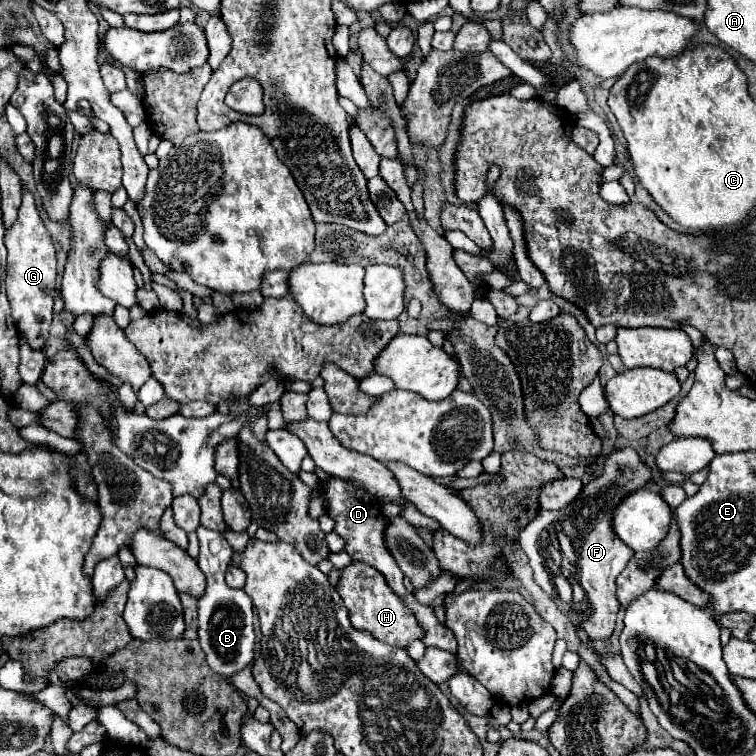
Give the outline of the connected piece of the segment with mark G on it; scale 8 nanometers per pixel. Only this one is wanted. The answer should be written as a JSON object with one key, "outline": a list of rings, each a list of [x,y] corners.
{"outline":[[[23,187],[21,193],[23,193],[23,203],[19,207],[19,215],[5,233],[5,247],[9,249],[5,285],[7,285],[7,297],[11,303],[13,321],[17,323],[19,331],[27,337],[29,345],[33,345],[33,349],[41,349],[41,345],[49,337],[53,299],[57,295],[55,291],[57,259],[51,235],[35,205],[35,195],[27,187]]]}

